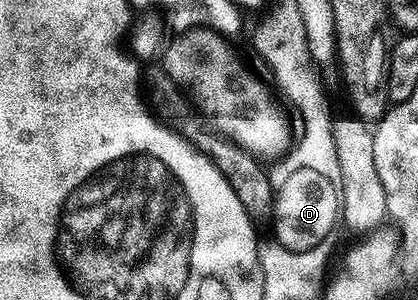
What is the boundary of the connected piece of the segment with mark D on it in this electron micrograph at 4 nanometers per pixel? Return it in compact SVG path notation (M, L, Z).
M302 168L290 171L282 185L277 186L272 208L275 242L291 252L308 252L329 237L340 215L340 193L330 179L313 171Z

